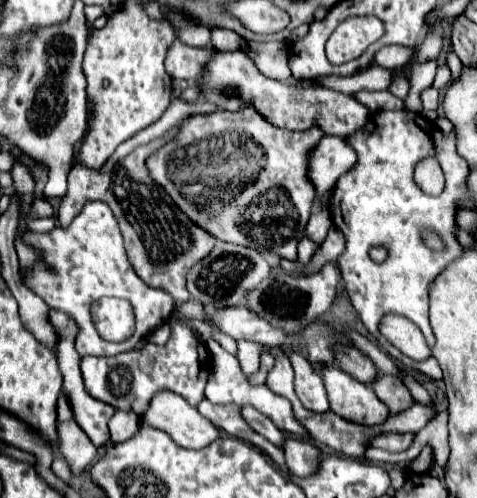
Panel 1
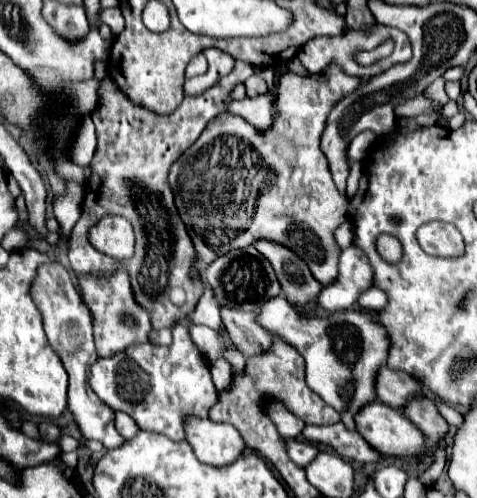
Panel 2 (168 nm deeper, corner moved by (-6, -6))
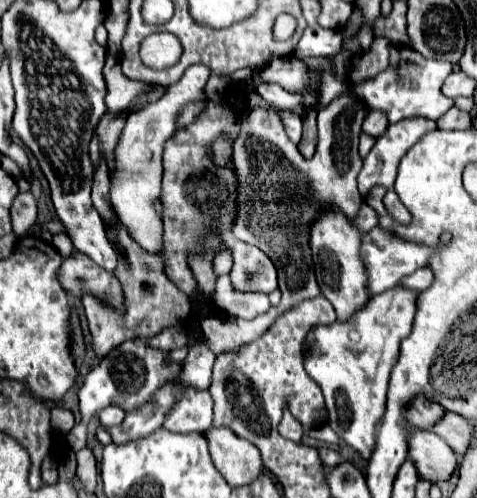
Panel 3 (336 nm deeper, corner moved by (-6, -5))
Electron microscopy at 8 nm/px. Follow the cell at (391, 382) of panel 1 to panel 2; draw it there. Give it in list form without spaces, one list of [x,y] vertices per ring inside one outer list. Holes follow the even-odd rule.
[[[416,398],[412,400],[404,414],[422,430],[422,434],[432,442],[432,446],[436,446],[440,440],[446,438],[448,434],[448,424],[446,420],[440,416],[436,402],[432,398]]]

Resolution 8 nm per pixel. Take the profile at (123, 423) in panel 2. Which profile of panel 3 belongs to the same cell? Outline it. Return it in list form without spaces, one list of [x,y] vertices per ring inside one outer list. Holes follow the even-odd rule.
[[[106,407],[100,411],[100,423],[106,425],[106,427],[114,427],[114,425],[120,425],[124,421],[126,413],[120,411],[118,407]]]

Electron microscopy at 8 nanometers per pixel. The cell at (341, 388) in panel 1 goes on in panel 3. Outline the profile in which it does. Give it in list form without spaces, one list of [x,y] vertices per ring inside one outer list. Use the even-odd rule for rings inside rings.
[[[412,429],[408,439],[408,457],[416,465],[418,475],[426,481],[448,481],[458,459],[456,453],[428,429]]]

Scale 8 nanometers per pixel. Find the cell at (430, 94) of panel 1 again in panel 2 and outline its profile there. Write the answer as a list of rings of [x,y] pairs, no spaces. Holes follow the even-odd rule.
[[[440,76],[440,78],[436,78],[436,82],[432,82],[432,84],[428,86],[428,90],[426,90],[426,96],[432,98],[434,102],[440,102],[442,106],[448,102],[448,96],[446,96],[446,92],[444,92],[444,84],[446,84],[446,80]]]

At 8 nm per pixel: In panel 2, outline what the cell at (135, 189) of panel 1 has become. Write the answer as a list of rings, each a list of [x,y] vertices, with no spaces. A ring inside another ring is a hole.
[[[236,62],[236,68],[232,74],[220,78],[212,88],[208,88],[206,92],[202,92],[198,96],[190,96],[190,98],[186,96],[182,100],[182,104],[176,110],[172,110],[172,114],[152,114],[152,110],[144,110],[142,106],[132,106],[132,102],[128,102],[128,98],[120,92],[116,82],[110,78],[106,78],[98,90],[100,106],[92,114],[92,122],[96,126],[96,136],[98,136],[98,146],[96,146],[96,154],[90,162],[92,176],[90,176],[88,186],[86,186],[82,216],[80,216],[78,224],[74,226],[70,242],[68,242],[70,244],[70,250],[68,250],[70,266],[76,274],[76,278],[82,278],[82,276],[104,276],[104,278],[108,278],[116,272],[114,268],[124,266],[124,270],[130,276],[134,298],[144,310],[148,310],[154,330],[172,328],[176,322],[182,322],[184,318],[188,318],[188,314],[194,312],[198,298],[202,296],[202,290],[204,290],[202,280],[190,278],[190,268],[194,266],[196,252],[194,252],[192,240],[188,238],[188,232],[186,232],[186,228],[178,216],[178,210],[174,206],[174,196],[172,196],[172,190],[168,186],[168,170],[170,170],[172,162],[176,162],[184,154],[184,150],[196,142],[196,138],[202,134],[206,124],[216,114],[224,112],[224,106],[228,106],[228,102],[232,102],[234,86],[238,82],[244,82],[252,74],[254,74],[254,68],[250,64]],[[106,214],[124,216],[134,226],[136,252],[128,262],[116,262],[114,264],[112,258],[106,258],[88,242],[88,230]]]

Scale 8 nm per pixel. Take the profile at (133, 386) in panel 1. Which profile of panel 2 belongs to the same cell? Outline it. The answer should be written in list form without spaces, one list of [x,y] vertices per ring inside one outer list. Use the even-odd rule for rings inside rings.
[[[180,322],[180,326],[176,326],[176,340],[170,346],[136,344],[136,346],[124,348],[120,354],[114,354],[112,358],[98,358],[96,364],[92,366],[90,386],[98,394],[98,398],[104,404],[108,404],[112,410],[122,410],[128,416],[132,416],[140,430],[160,432],[176,442],[184,440],[184,418],[188,416],[208,418],[208,410],[218,400],[218,394],[216,394],[210,370],[208,370],[208,362],[204,360],[200,350],[190,340],[186,322],[184,324]]]

